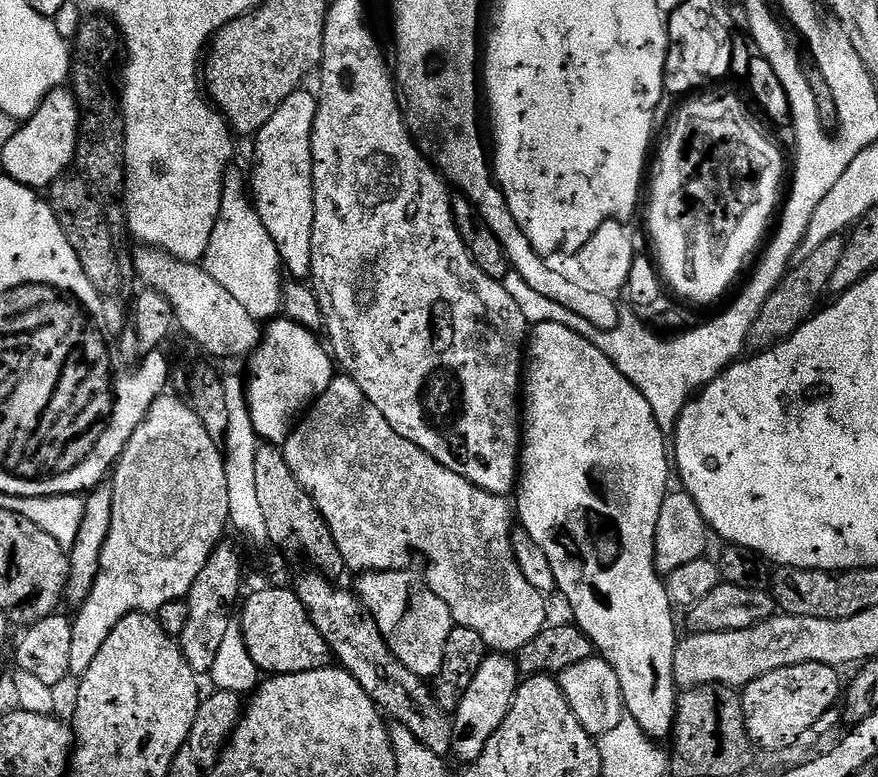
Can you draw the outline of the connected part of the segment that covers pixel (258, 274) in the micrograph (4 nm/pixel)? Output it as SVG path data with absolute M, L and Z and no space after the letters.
M240 162L233 163L224 179L218 222L214 234L210 234L210 246L206 246L202 266L210 278L229 292L256 321L271 322L281 315L286 276L282 271L278 246L274 246L270 230L262 226L262 218L250 195L246 168L244 172Z

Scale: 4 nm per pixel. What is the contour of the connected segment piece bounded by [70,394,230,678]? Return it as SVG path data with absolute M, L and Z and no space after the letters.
M161 394L156 397L156 401L152 403L150 410L145 414L144 420L134 430L131 438L128 439L128 444L124 447L124 453L116 461L114 471L110 476L110 487L112 490L110 534L106 538L106 546L102 548L102 558L100 559L100 569L98 570L96 585L92 587L92 593L88 596L88 601L79 607L77 612L80 613L74 616L72 620L70 666L72 667L71 675L76 678L83 676L90 666L90 662L94 662L102 642L106 642L106 638L112 633L114 626L118 626L118 622L122 622L122 618L126 618L130 612L156 614L168 602L184 600L188 595L188 591L194 586L194 578L198 578L198 574L202 574L202 566L206 566L206 562L216 548L216 545L225 539L226 532L224 532L224 527L227 529L230 524L228 518L230 514L230 501L227 494L226 466L224 465L225 455L222 453L221 445L212 440L209 434L207 434L205 427L202 426L202 422L199 421L198 414L192 409L190 403L184 400L182 402L176 396L167 395Z

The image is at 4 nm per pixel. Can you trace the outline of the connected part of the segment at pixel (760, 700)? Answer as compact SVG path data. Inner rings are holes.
M795 664L774 670L757 680L751 680L743 685L742 703L744 706L744 721L748 727L748 736L757 749L765 748L768 752L784 752L791 744L796 744L832 707L836 699L841 699L842 684L840 676L831 664Z

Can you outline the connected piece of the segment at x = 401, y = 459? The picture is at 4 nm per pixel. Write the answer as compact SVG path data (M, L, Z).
M343 374L333 375L328 389L316 399L316 403L304 413L302 419L293 428L290 438L282 445L282 451L286 458L286 466L290 466L294 478L298 478L298 482L302 482L302 490L306 490L306 494L310 494L314 506L318 506L330 534L334 534L334 542L342 554L345 569L352 571L353 568L356 574L363 574L365 572L407 572L417 570L416 568L424 568L423 579L428 588L434 590L434 594L438 598L442 598L442 602L446 602L453 621L459 627L474 630L474 634L478 634L478 638L482 638L485 649L496 654L519 653L520 649L525 648L539 632L544 631L549 623L548 608L546 605L540 604L541 593L536 592L534 586L530 586L530 582L526 582L526 574L522 574L515 558L513 505L503 496L495 496L466 482L466 478L462 478L462 474L454 474L454 470L446 470L446 466L442 466L437 460L430 458L430 454L426 454L426 450L422 450L418 446L414 446L414 442L402 438L402 434L398 434L394 430L394 426L390 426L390 422L386 422L386 418L378 408L369 402L366 394L362 394L358 382L354 382L349 376Z

